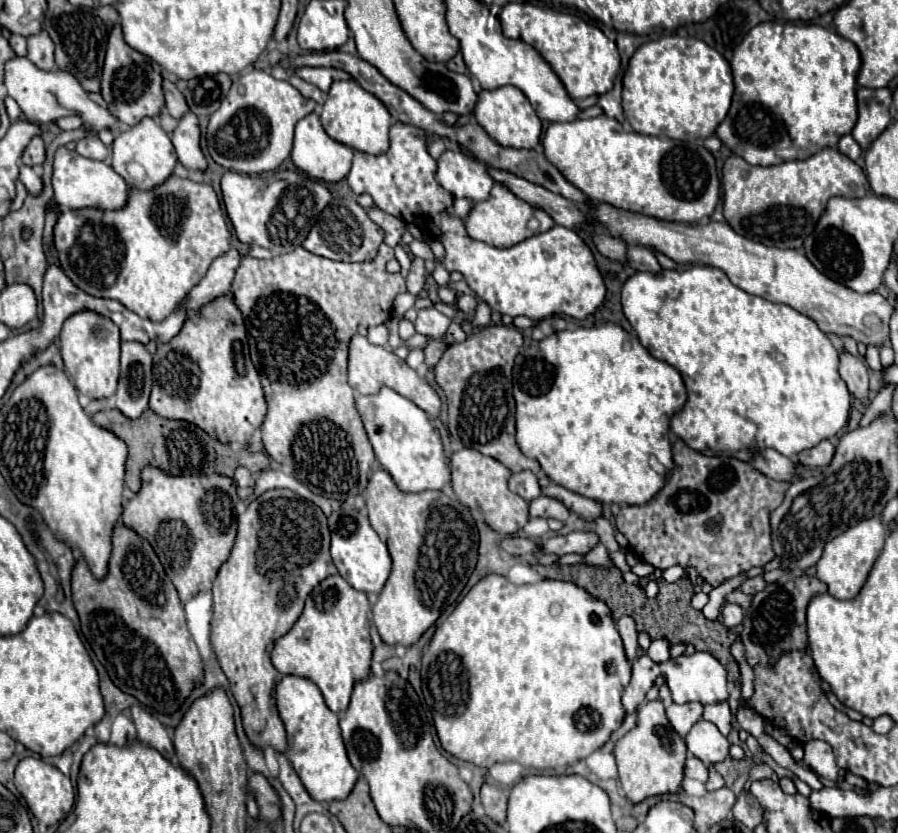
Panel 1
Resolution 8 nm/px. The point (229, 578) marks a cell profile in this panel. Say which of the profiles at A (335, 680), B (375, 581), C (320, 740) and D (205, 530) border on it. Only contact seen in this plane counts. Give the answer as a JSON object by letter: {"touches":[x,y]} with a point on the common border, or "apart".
{"A":{"touches":[293,625]},"B":{"touches":[330,545]},"C":{"touches":[279,715]},"D":{"touches":[229,554]}}

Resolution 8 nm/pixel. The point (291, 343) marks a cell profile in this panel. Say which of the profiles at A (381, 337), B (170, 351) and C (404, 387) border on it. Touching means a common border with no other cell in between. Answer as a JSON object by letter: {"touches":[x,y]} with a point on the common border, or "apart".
{"A":{"touches":[376,325]},"B":{"touches":[251,358]},"C":{"touches":[347,365]}}

